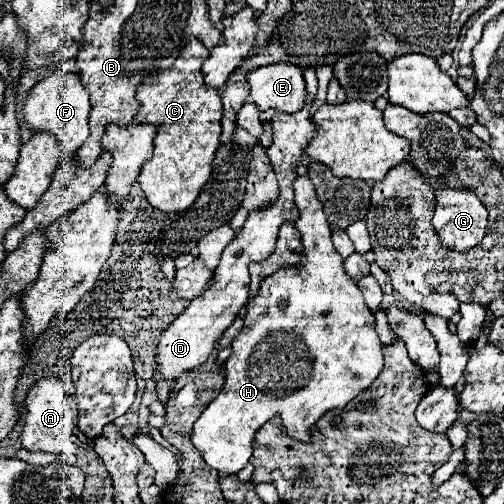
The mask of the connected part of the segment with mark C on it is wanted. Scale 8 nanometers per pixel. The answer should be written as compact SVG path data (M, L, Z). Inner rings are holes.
M191 38L185 50L179 54L175 64L167 72L159 72L145 80L139 86L137 100L141 102L141 108L135 116L137 122L151 122L157 126L157 136L155 136L155 150L153 158L147 160L139 172L137 182L141 184L145 198L149 200L151 206L159 208L161 212L183 212L187 210L207 184L211 176L211 162L215 158L215 152L219 148L219 136L221 136L221 96L215 88L207 86L201 76L201 66L205 58L209 56L209 50L197 40Z

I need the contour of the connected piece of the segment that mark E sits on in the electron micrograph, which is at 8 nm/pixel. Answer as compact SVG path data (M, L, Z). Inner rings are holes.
M267 64L255 68L247 74L247 82L251 86L251 98L259 110L275 108L277 112L297 112L305 104L305 80L303 68L295 64Z

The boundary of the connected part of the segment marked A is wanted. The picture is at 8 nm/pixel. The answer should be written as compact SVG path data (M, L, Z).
M41 378L39 382L33 384L33 388L29 390L27 398L25 398L25 426L21 432L21 442L23 448L31 450L31 452L51 452L51 454L71 454L79 442L75 428L77 428L77 398L75 398L75 388L73 381L61 380L61 378Z

